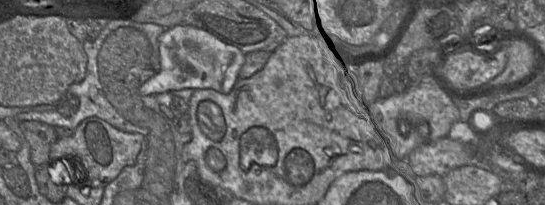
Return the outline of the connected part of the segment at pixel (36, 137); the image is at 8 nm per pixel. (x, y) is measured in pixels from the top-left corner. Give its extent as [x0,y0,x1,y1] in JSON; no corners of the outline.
[20,121,58,167]

